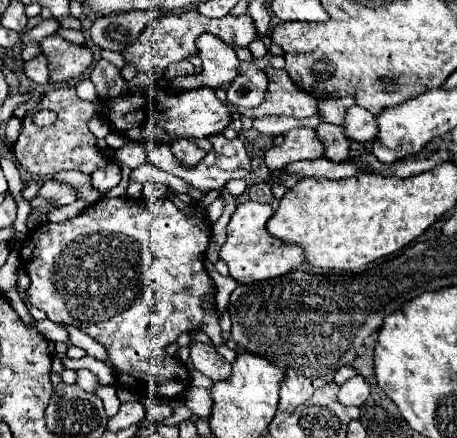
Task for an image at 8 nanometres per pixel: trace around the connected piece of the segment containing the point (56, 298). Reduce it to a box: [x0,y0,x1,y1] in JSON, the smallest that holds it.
[20,198,212,398]

